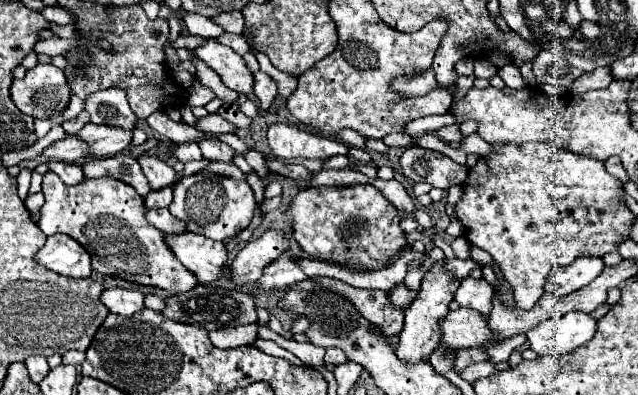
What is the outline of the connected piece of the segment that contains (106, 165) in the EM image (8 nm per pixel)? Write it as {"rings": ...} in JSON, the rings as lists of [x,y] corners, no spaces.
{"rings":[[[118,153],[114,157],[100,157],[100,159],[90,159],[82,165],[84,175],[86,177],[102,177],[102,175],[110,175],[116,177],[128,185],[132,185],[142,197],[146,197],[146,193],[150,191],[148,181],[142,173],[142,167],[138,163],[138,159],[134,159],[132,155],[124,155]]]}

